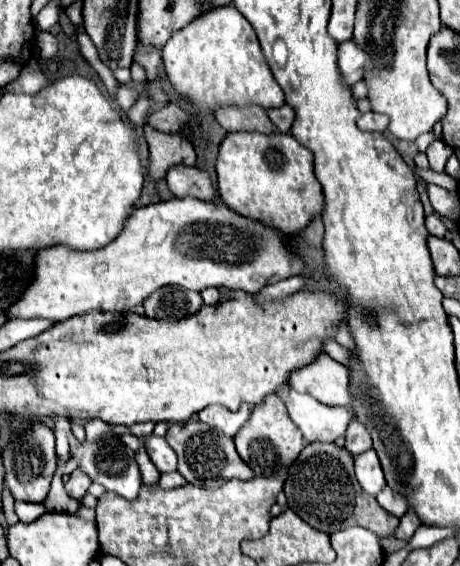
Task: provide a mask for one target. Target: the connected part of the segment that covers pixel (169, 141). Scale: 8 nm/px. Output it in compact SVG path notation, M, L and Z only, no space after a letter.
M146 124L144 136L150 146L148 174L154 182L164 180L168 168L172 166L178 166L178 164L194 166L196 164L196 154L194 154L192 144L180 134L164 134Z

